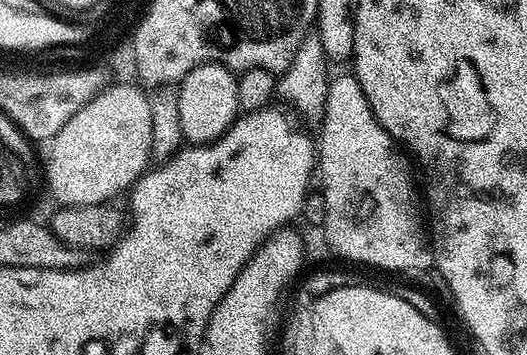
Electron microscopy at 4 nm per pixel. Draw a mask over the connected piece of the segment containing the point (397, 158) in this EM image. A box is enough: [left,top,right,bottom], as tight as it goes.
[319,74,434,271]

